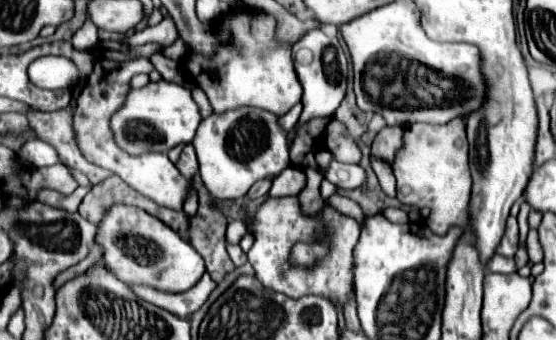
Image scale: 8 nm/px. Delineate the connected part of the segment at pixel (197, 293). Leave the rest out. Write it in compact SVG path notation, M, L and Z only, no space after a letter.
M205 272L195 287L191 287L185 293L177 293L177 295L155 291L151 287L139 287L139 285L133 285L131 289L141 299L145 299L145 301L149 301L149 303L153 303L165 311L171 311L173 315L177 315L181 319L187 319L209 299L209 295L213 293L215 287L217 287L217 283L209 277L209 273Z

